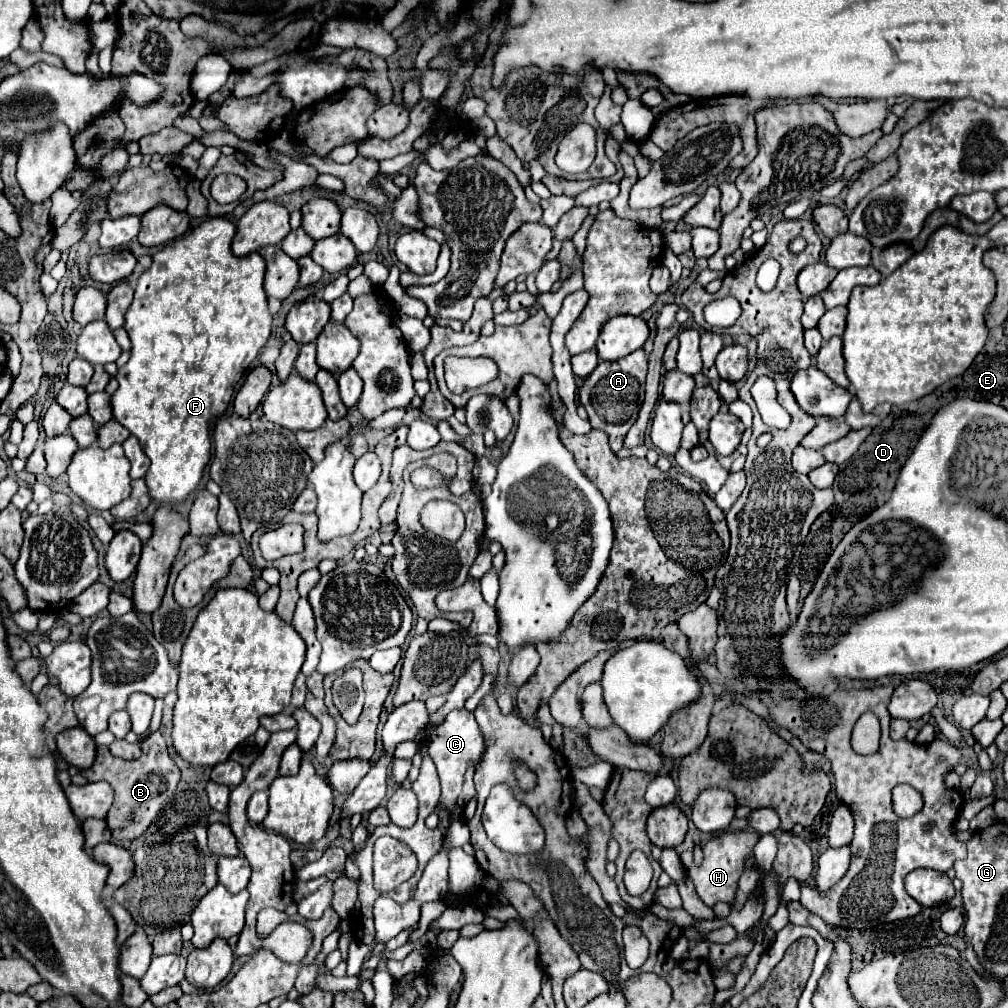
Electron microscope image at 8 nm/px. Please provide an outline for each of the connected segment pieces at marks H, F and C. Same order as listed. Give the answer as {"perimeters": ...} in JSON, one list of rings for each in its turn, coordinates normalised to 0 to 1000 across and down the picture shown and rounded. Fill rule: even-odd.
{"perimeters":[[[[719,824],[707,832],[703,832],[697,840],[697,856],[693,860],[684,858],[686,856],[686,848],[682,850],[680,858],[682,858],[682,866],[688,872],[688,878],[691,882],[691,888],[695,890],[695,894],[703,900],[707,900],[709,896],[717,894],[727,898],[729,890],[731,890],[731,882],[733,882],[733,870],[739,864],[739,856],[747,850],[747,840],[753,834],[753,826],[751,824]]],[[[207,215],[199,223],[189,227],[186,233],[182,233],[182,235],[174,237],[172,241],[164,243],[162,247],[158,247],[152,253],[152,263],[144,271],[140,271],[140,275],[136,279],[136,285],[134,285],[134,297],[132,297],[130,309],[126,309],[126,313],[124,313],[124,328],[128,330],[132,346],[130,346],[130,356],[126,358],[126,362],[118,364],[118,368],[116,368],[114,376],[118,380],[118,386],[112,390],[110,402],[112,402],[114,416],[138,436],[142,447],[150,455],[150,463],[148,463],[148,467],[144,471],[144,477],[146,477],[146,483],[150,487],[150,493],[154,497],[160,497],[160,499],[182,497],[195,483],[195,479],[197,479],[197,475],[201,471],[201,463],[209,455],[209,434],[207,434],[209,418],[225,406],[225,402],[227,402],[227,398],[231,394],[233,382],[239,378],[243,368],[255,356],[257,348],[263,344],[263,340],[265,340],[265,336],[269,332],[271,313],[265,307],[265,293],[263,293],[263,287],[261,287],[263,259],[261,259],[261,255],[257,251],[247,251],[243,255],[233,255],[229,251],[229,239],[231,239],[233,229],[235,229],[235,225],[227,217],[223,215]]],[[[455,703],[455,705],[447,705],[441,711],[441,717],[436,721],[428,721],[426,723],[426,749],[434,759],[434,767],[439,783],[439,801],[447,803],[451,799],[451,795],[457,789],[457,779],[459,779],[459,769],[463,763],[463,757],[475,757],[477,747],[481,745],[481,737],[479,737],[479,728],[470,712],[468,706],[463,703]]]]}

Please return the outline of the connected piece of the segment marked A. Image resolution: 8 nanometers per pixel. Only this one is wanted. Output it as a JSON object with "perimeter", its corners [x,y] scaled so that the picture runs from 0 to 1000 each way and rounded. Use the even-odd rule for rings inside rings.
{"perimeter":[[[632,346],[618,356],[596,358],[574,384],[574,398],[584,410],[586,424],[602,428],[606,447],[610,449],[618,443],[618,436],[628,418],[632,416],[640,392],[640,372],[642,372],[642,352],[638,346]]]}

